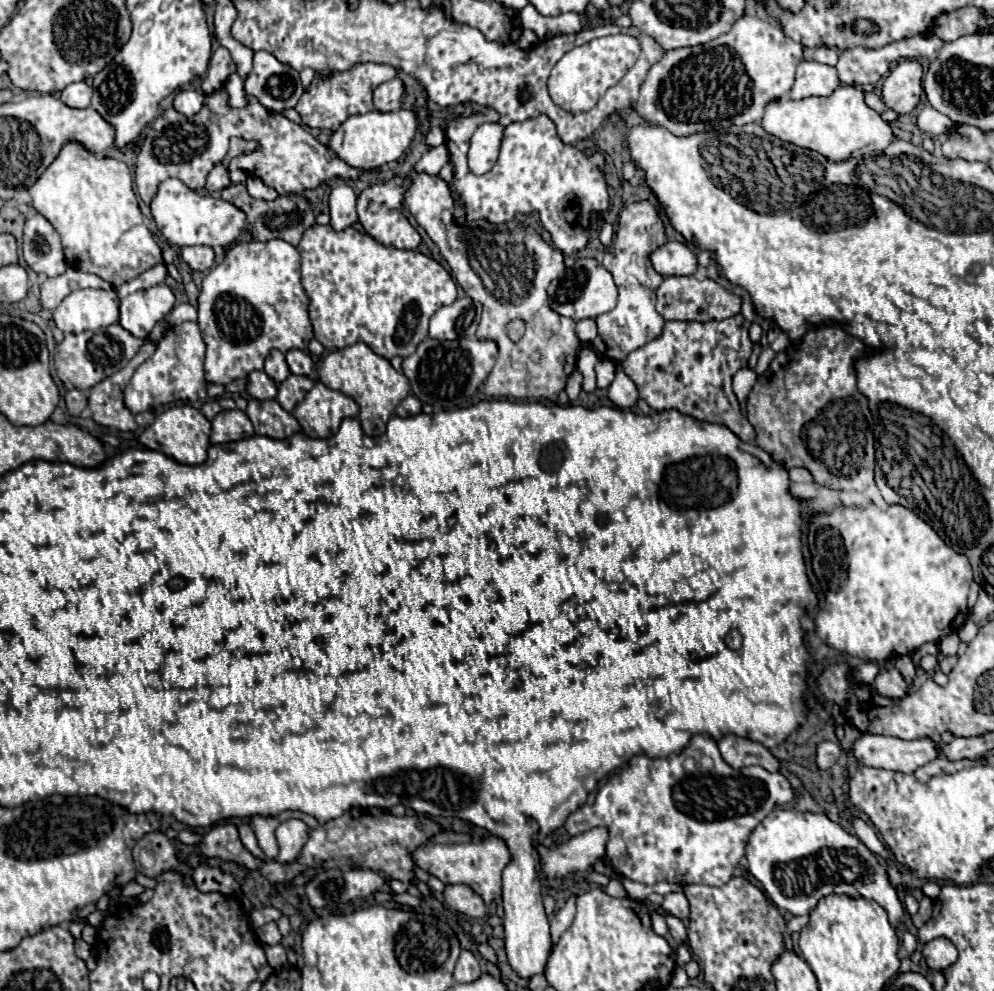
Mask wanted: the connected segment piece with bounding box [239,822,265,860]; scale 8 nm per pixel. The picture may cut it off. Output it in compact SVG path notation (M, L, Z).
M247 822L239 826L239 838L243 840L243 846L245 846L249 852L255 852L255 856L259 856L259 858L263 858L263 860L265 860L265 854L263 854L263 850L261 850L261 848L259 848L259 844L257 844L255 832L251 830L251 826L249 826Z

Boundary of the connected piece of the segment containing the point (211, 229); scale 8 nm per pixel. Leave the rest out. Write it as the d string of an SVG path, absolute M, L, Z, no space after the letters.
M175 178L165 180L159 186L159 192L157 192L155 200L151 202L151 212L153 212L153 218L159 226L159 230L167 238L167 242L175 244L175 246L195 246L195 244L203 244L203 246L211 246L211 248L231 246L231 244L235 244L239 234L247 226L243 210L239 210L237 206L233 206L231 202L225 202L221 198L199 196L197 192L183 188L183 184L179 184L179 180L175 180Z

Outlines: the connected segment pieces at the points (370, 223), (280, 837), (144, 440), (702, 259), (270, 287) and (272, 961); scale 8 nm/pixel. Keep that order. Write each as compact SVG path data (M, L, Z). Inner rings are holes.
M399 176L399 178L391 178L381 184L373 184L365 188L357 200L357 214L359 214L361 226L371 238L375 238L383 246L415 250L421 244L421 234L409 224L407 216L401 210L407 188L409 188L409 176Z
M291 818L287 822L281 822L279 828L275 830L275 838L279 844L279 856L277 860L295 860L295 856L299 856L303 844L307 842L309 836L309 826L303 820Z
M173 406L155 418L155 422L139 436L139 442L149 450L159 450L181 464L203 464L209 448L211 424L193 406Z
M701 251L697 253L697 260L698 268L694 276L699 280L704 280L707 277L707 266L713 261L713 257L709 251Z
M251 240L251 242L237 242L225 256L225 260L221 264L217 264L205 278L203 278L203 286L201 286L201 294L199 294L199 330L201 330L201 338L207 346L207 354L205 354L205 380L211 382L211 384L229 384L237 378L245 378L249 372L253 370L263 370L263 360L267 358L269 350L277 348L281 352L289 352L289 350L307 350L307 344L309 340L313 338L313 328L311 328L311 322L309 322L309 298L301 286L301 276L299 276L299 252L295 246L287 244L285 240L267 240L267 242L257 242L257 240Z
M275 944L275 946L263 946L265 950L265 956L267 956L267 964L271 968L285 968L289 966L287 964L287 954L285 954L285 948L281 944Z

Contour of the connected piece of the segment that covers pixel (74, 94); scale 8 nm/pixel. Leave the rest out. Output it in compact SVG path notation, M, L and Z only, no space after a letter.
M75 82L61 92L61 100L71 108L87 108L91 104L91 94L91 86L87 86L85 82Z

